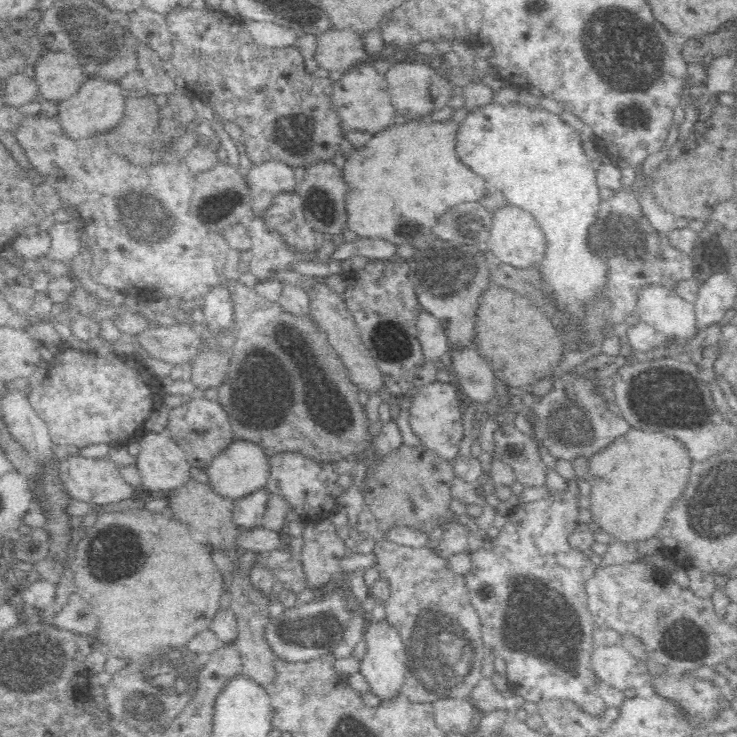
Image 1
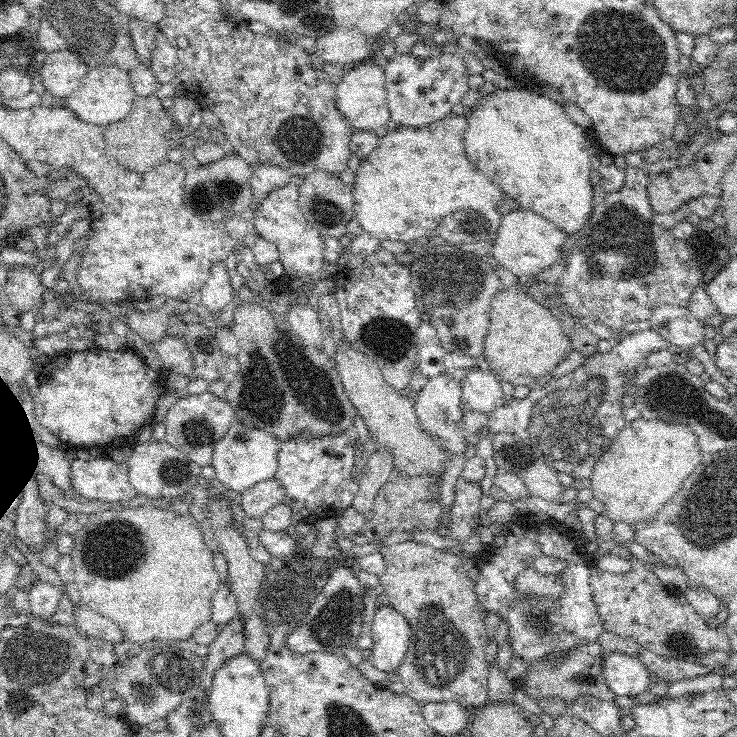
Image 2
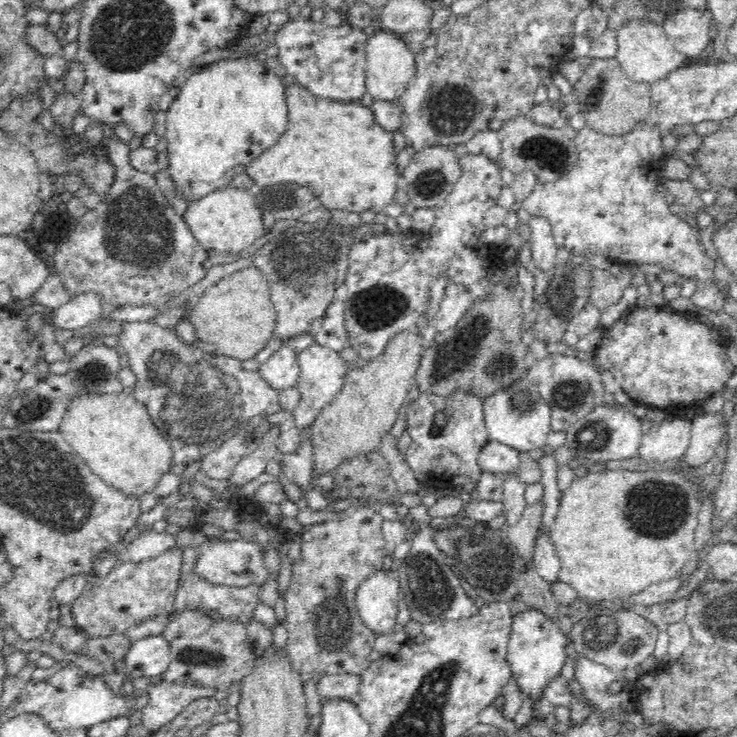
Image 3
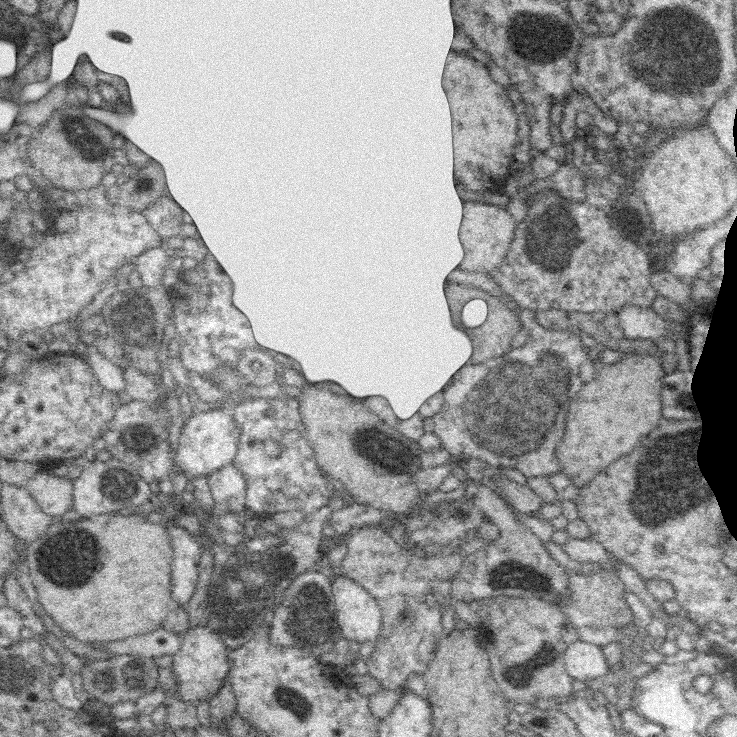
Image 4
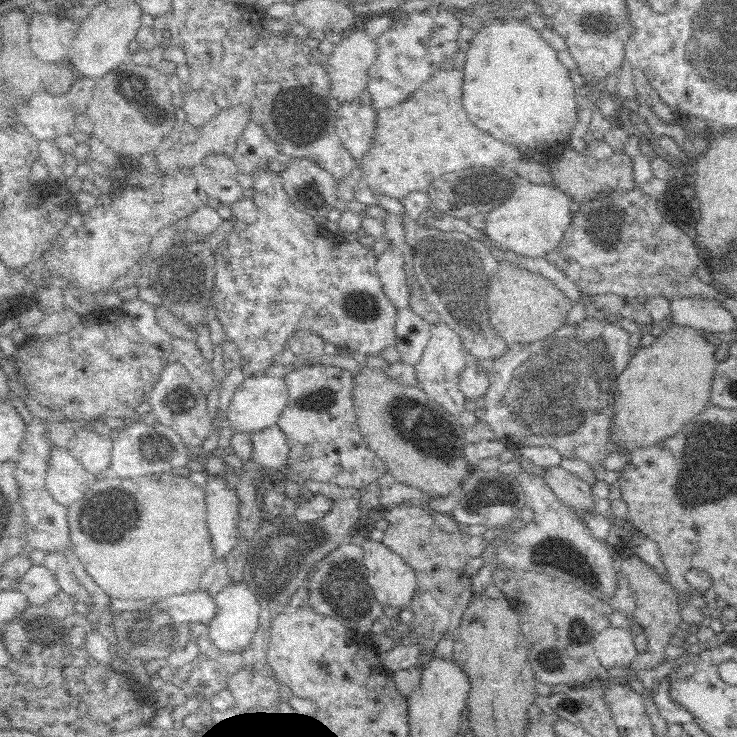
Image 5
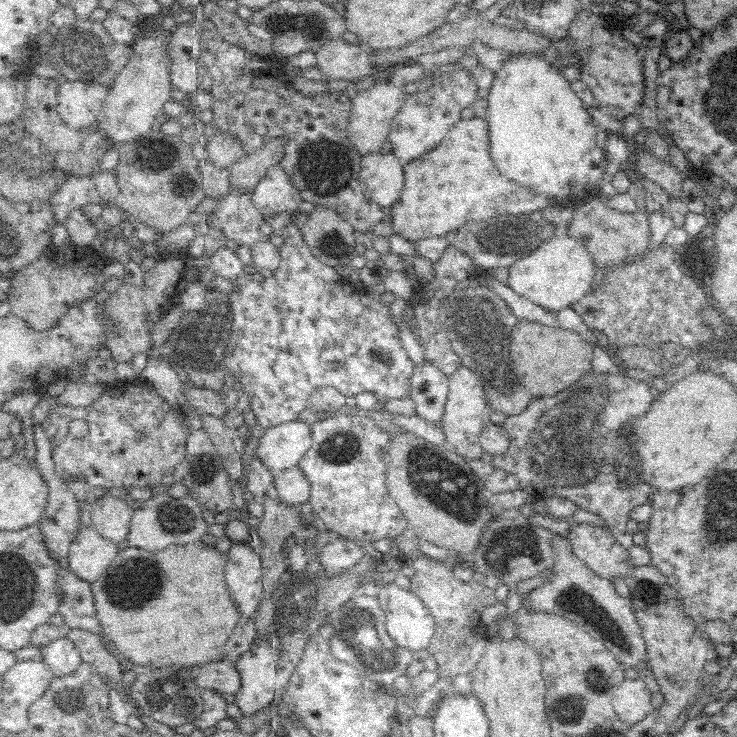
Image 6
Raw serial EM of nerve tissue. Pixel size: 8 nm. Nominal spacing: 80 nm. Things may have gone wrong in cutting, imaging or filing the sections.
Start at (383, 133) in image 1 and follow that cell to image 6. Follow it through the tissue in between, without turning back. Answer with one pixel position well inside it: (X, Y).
(454, 185)

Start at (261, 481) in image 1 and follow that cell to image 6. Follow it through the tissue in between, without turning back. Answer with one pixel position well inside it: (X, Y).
(281, 448)

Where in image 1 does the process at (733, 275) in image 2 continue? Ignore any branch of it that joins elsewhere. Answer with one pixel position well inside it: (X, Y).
(718, 295)

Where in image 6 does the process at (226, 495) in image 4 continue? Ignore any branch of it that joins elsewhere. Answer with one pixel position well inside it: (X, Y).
(291, 487)

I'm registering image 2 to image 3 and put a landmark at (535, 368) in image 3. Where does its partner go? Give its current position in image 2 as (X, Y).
(228, 403)

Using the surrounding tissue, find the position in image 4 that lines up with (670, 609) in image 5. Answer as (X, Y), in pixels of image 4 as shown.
(637, 623)

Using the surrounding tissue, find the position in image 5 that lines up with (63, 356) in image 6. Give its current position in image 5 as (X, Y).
(40, 287)

